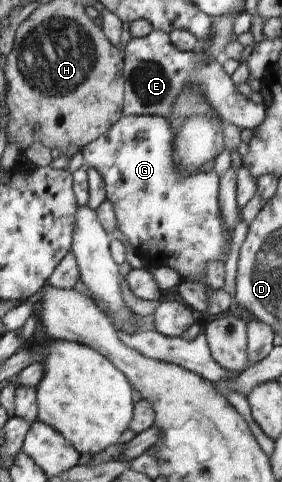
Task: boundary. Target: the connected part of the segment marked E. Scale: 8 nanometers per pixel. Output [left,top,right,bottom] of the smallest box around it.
[123,29,264,130]

